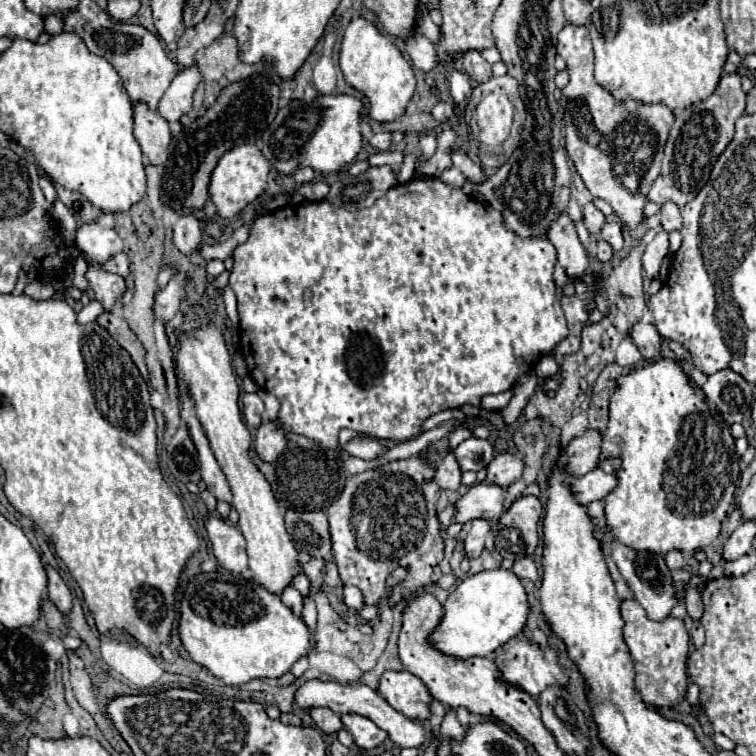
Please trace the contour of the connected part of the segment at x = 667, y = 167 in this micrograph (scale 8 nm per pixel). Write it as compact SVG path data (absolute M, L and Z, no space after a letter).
M732 73L720 79L716 91L706 101L676 111L676 121L666 141L660 175L652 183L646 199L656 205L672 201L678 207L684 207L688 201L692 201L704 187L704 183L710 179L710 171L720 153L734 139L734 123L738 117L744 115L744 109L746 93L740 87L740 75Z

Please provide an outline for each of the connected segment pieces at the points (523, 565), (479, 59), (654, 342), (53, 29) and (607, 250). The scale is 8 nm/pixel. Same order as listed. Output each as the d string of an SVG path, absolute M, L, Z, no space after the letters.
M522 557L514 563L512 571L516 575L520 575L520 579L526 579L526 581L536 581L538 579L538 569L536 569L536 563L532 557Z
M468 51L462 61L464 61L464 69L470 79L484 83L492 77L492 65L478 51Z
M640 319L634 323L630 337L634 341L634 345L638 347L638 351L642 353L644 359L654 359L660 351L660 333L654 329L652 323L648 323L646 319Z
M48 15L48 17L44 19L44 29L46 29L46 33L52 35L52 37L60 35L60 33L62 33L62 27L64 27L64 23L62 23L62 19L60 19L58 15Z
M598 241L596 243L596 257L598 257L598 261L602 261L602 263L608 263L610 259L612 259L612 255L614 255L614 251L612 251L612 247L606 243L606 241Z

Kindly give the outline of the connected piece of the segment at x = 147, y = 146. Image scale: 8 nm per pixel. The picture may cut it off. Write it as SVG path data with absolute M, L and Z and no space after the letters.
M144 105L134 109L134 137L142 145L142 153L152 165L164 165L168 159L168 147L172 141L170 127L156 111L148 111Z

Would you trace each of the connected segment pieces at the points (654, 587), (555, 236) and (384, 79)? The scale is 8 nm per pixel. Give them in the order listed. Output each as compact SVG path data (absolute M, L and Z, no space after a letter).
M618 539L612 541L612 559L616 561L622 577L630 585L634 599L640 601L640 605L646 609L650 619L664 619L672 611L672 585L668 583L670 569L666 567L664 559L660 555L652 555L648 551L636 551Z
M566 211L556 215L556 219L550 223L546 235L548 235L550 243L556 247L558 263L566 269L566 273L570 277L578 277L580 273L584 273L588 269L586 249L582 247L578 233L576 233L576 225Z
M364 17L352 19L344 31L340 49L340 69L344 73L346 83L368 97L370 117L378 123L398 119L406 111L406 105L410 103L416 89L416 77L410 61L386 35L378 31L372 21Z

